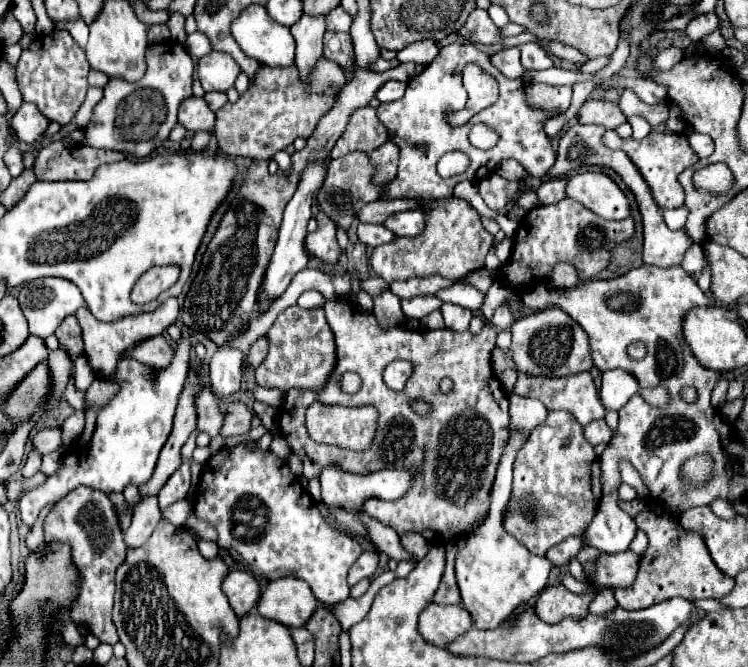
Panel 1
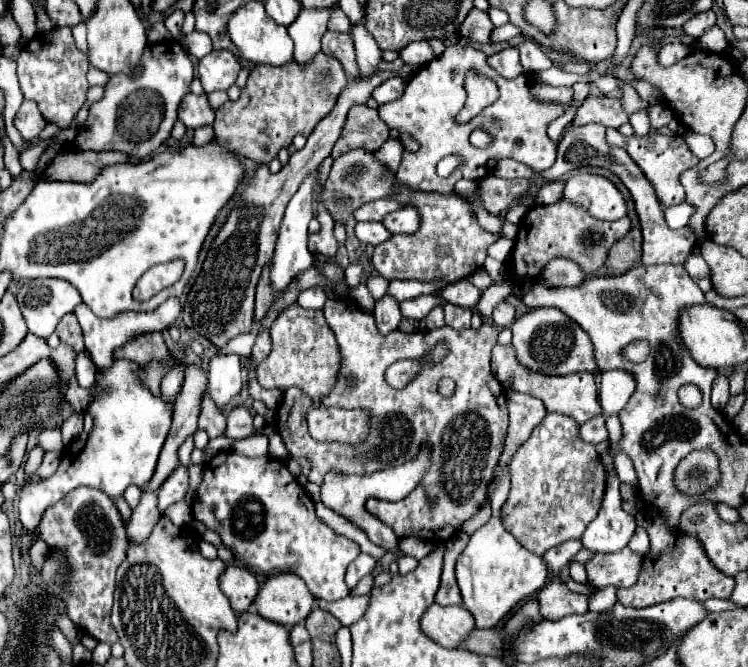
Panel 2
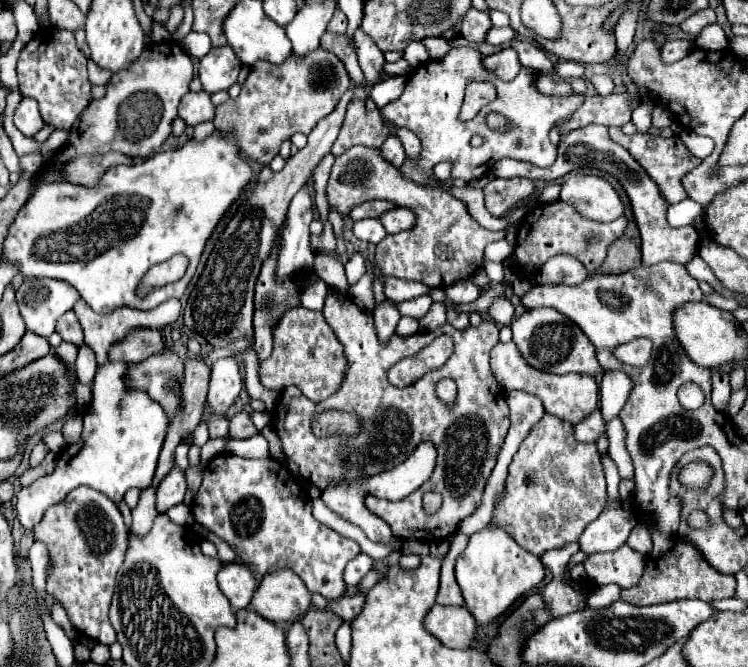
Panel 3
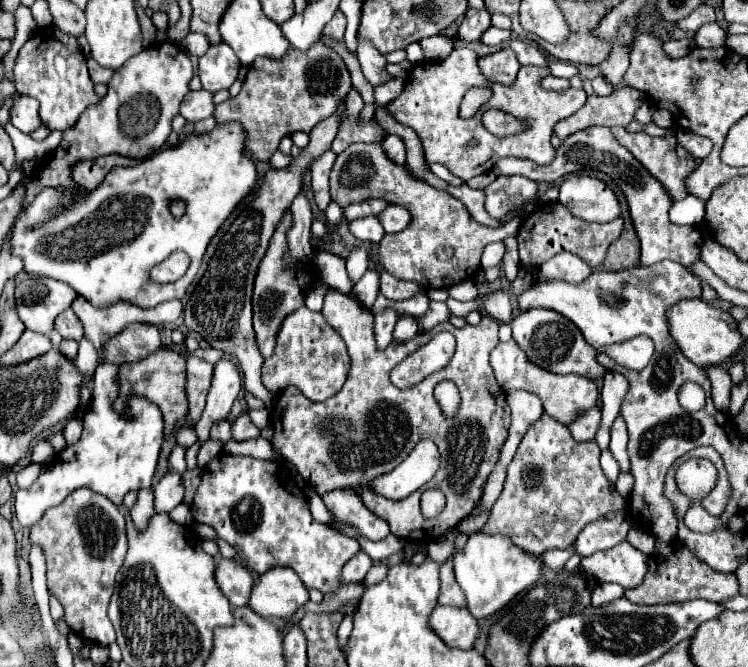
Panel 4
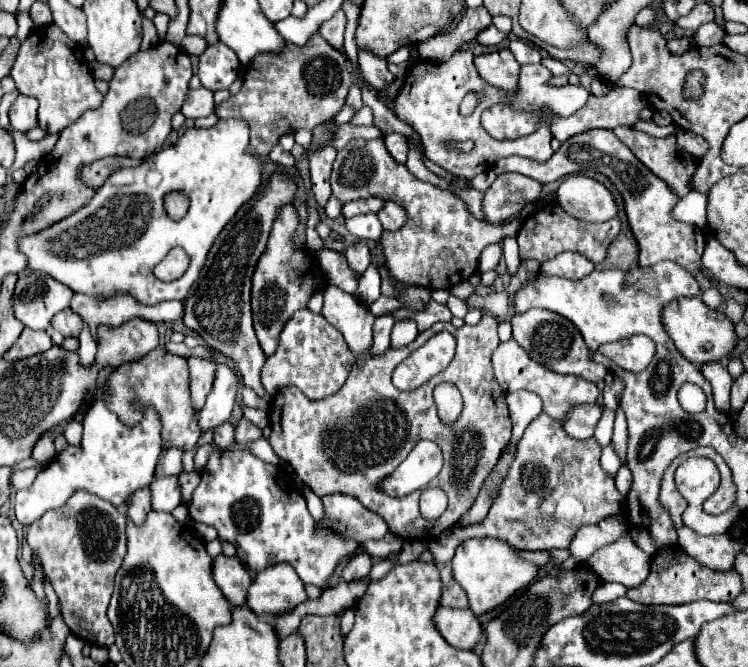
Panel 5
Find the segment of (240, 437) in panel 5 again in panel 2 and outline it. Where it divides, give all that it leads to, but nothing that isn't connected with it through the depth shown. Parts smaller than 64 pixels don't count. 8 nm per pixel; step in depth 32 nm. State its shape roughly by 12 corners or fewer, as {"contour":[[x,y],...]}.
{"contour":[[232,408],[224,436],[240,440],[252,436],[252,414]]}

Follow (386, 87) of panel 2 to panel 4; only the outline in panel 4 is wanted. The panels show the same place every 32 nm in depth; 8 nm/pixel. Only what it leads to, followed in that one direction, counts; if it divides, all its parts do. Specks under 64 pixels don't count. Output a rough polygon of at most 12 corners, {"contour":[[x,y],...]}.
{"contour":[[392,78],[374,87],[374,98],[386,106],[402,92],[405,81]]}

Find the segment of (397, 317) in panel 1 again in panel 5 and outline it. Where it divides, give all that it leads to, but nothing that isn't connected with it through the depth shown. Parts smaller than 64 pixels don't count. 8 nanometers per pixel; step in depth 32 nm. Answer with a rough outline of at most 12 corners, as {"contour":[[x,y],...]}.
{"contour":[[392,312],[374,322],[372,352],[390,348],[390,332],[394,326]]}

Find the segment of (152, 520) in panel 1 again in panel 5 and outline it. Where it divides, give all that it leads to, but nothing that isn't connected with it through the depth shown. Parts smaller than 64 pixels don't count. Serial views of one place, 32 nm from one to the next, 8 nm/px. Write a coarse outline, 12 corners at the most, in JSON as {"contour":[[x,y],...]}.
{"contour":[[150,488],[132,494],[128,516],[136,526],[152,512]]}

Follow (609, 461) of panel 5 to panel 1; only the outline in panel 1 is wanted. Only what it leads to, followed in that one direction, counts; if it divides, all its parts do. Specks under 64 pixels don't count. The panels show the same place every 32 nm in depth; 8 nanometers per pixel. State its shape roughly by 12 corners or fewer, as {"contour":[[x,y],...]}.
{"contour":[[616,492],[600,500],[586,530],[588,546],[626,552],[638,526]]}

